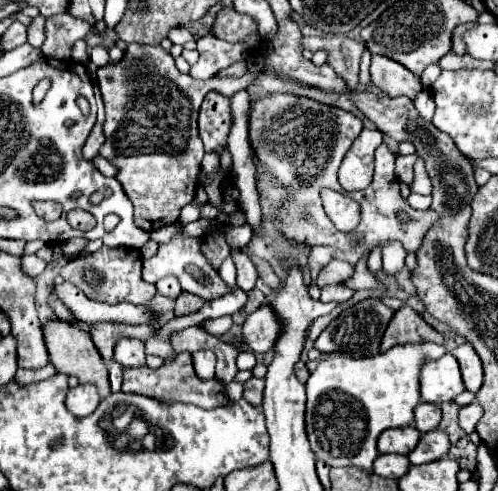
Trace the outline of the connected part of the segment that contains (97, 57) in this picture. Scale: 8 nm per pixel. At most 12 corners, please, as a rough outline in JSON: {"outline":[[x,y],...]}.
{"outline":[[101,45],[89,53],[89,61],[97,67],[109,63],[109,53]]}

